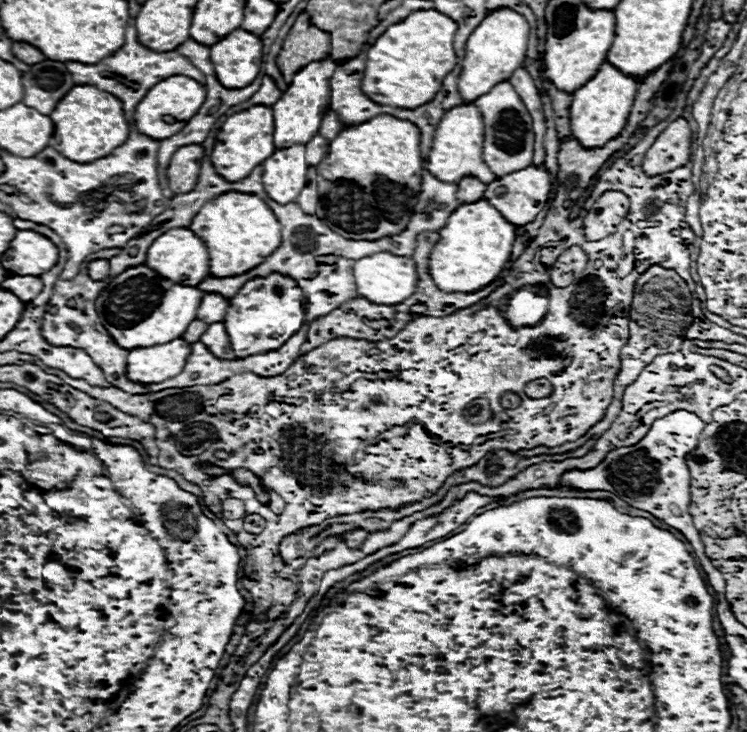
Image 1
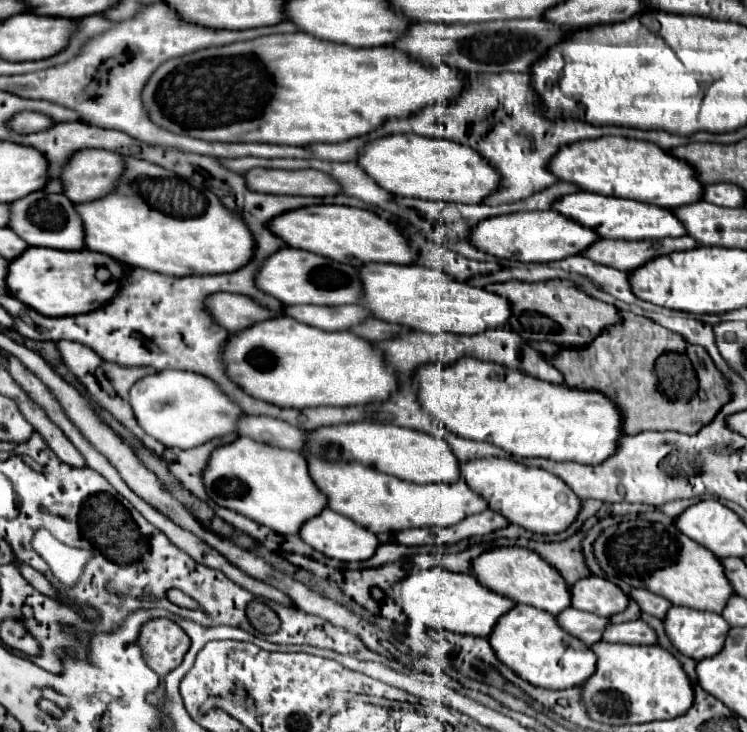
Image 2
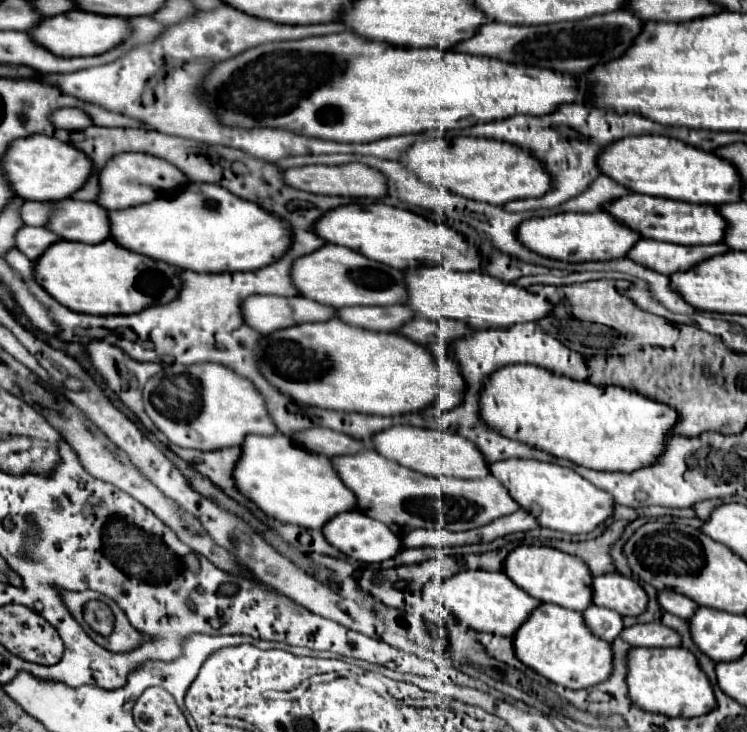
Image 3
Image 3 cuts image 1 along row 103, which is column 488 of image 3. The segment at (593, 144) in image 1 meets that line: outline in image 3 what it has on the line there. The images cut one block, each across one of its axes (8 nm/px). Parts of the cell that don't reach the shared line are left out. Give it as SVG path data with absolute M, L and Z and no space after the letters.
M464 570L442 582L430 580L422 588L422 598L426 602L440 600L448 612L464 626L476 632L488 632L498 636L512 636L514 630L530 616L530 612L540 604L536 598L522 592L504 572L484 572L484 570Z

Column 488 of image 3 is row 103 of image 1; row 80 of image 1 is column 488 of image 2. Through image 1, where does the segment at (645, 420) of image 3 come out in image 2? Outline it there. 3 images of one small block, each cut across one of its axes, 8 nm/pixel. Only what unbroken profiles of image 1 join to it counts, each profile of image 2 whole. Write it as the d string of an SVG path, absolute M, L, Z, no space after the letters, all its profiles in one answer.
M460 358L452 366L434 366L426 364L416 374L418 382L418 400L422 408L434 416L450 432L478 442L490 442L514 456L540 456L550 460L570 460L580 464L598 464L618 452L618 442L622 438L622 410L596 390L570 388L566 384L552 384L520 370L510 370L494 362L478 362L476 358Z

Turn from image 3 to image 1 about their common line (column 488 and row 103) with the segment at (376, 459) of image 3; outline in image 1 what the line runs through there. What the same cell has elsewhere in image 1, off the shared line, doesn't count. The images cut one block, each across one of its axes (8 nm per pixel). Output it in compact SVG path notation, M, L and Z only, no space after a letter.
M500 82L488 94L476 100L478 110L484 118L484 150L482 158L486 166L502 178L502 174L512 174L514 170L522 170L532 164L532 148L534 148L534 132L532 132L532 118L514 92L510 82Z

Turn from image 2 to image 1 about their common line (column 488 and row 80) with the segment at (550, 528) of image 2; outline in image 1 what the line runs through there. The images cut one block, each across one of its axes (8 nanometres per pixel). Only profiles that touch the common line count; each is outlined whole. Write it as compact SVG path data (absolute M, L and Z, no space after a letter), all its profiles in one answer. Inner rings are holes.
M508 8L494 10L482 20L466 42L466 56L462 60L462 74L458 78L458 92L462 94L464 102L474 102L482 94L488 94L498 82L508 80L510 74L524 64L528 32L530 26L524 16ZM506 38L510 44L506 44Z

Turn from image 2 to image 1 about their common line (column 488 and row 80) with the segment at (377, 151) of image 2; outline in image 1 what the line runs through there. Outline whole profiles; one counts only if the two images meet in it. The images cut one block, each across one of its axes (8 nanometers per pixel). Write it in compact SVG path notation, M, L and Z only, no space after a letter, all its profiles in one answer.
M170 76L158 82L156 86L152 86L148 94L142 98L142 102L136 106L136 114L134 114L136 128L138 132L154 140L166 140L178 134L182 126L186 126L186 122L200 110L204 100L206 100L206 88L200 82L186 76Z

